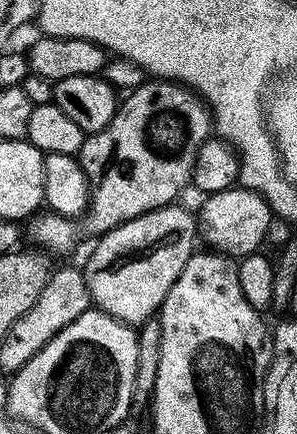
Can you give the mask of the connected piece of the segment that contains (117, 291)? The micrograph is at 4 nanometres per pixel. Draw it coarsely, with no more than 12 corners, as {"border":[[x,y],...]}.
{"border":[[166,205],[98,236],[91,302],[138,325],[197,250],[196,216]]}

